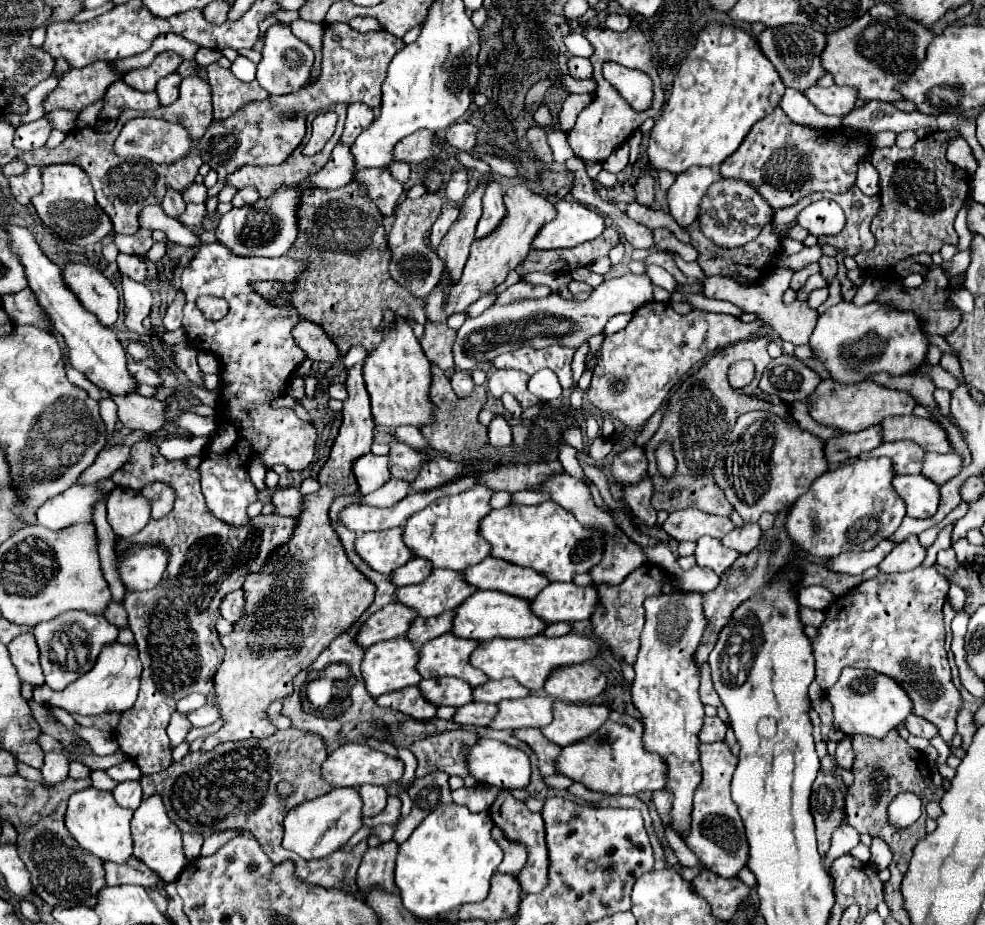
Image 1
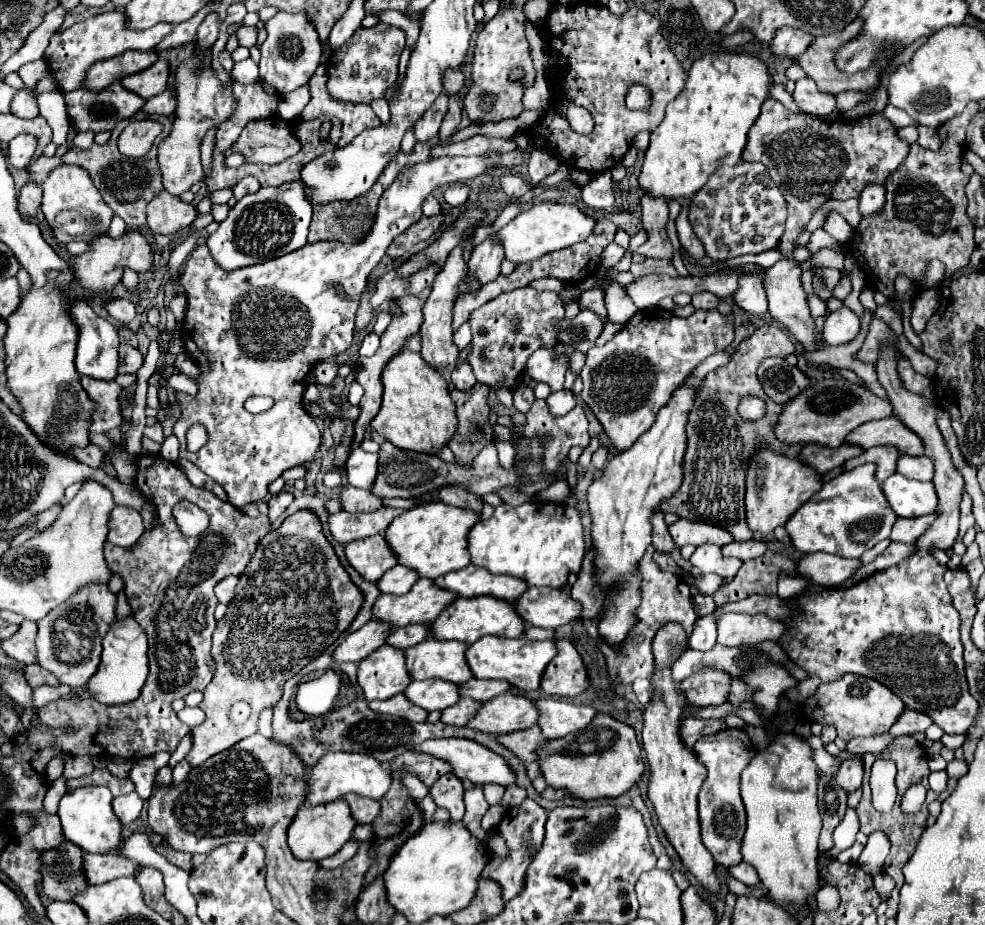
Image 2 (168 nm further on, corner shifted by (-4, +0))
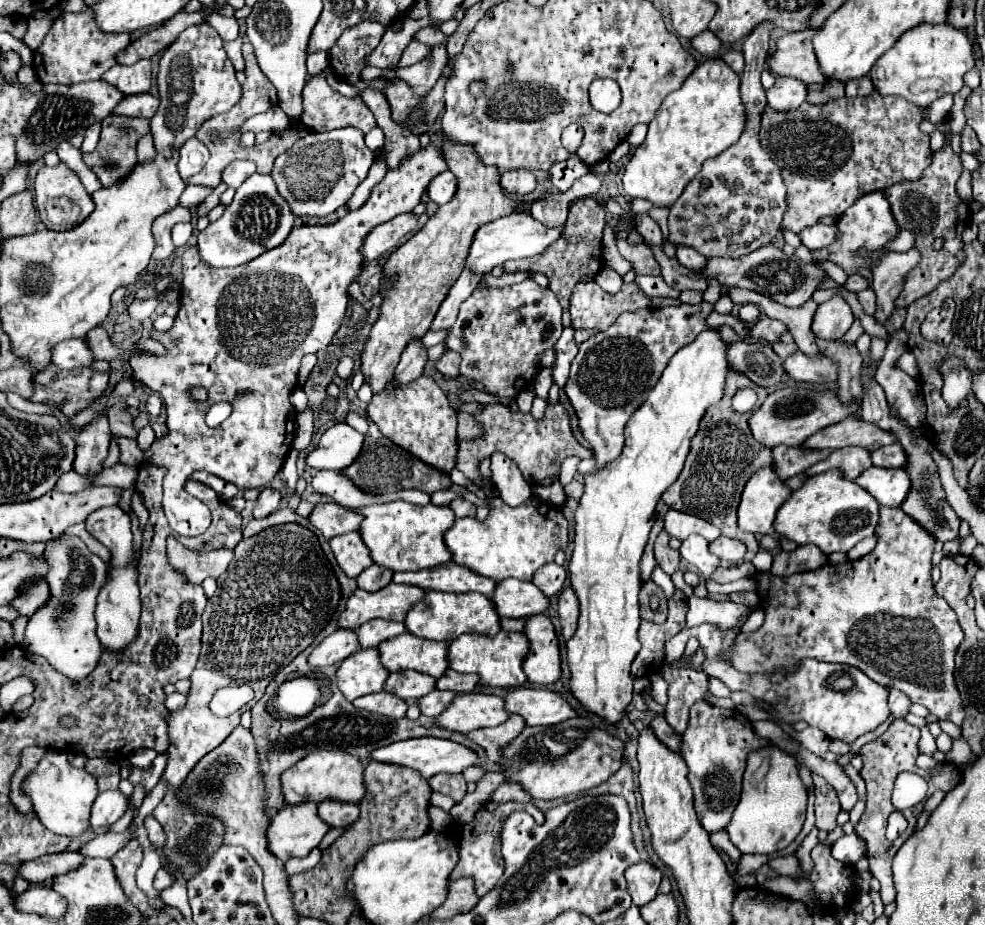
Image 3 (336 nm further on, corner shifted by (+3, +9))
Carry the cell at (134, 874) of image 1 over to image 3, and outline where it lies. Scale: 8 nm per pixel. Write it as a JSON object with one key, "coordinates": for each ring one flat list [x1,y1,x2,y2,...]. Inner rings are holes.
{"coordinates":[[65,851,65,853,53,853,43,855,39,859,33,859,29,863,21,863,17,869,17,875,23,877,29,883,43,883,63,871,71,871,83,863,83,855,77,851]]}

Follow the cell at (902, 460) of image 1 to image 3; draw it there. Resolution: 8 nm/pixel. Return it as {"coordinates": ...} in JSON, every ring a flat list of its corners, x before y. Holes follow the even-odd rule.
{"coordinates":[[843,447,833,451,827,459,815,463,813,467,809,467,805,471,807,477,829,471,829,469,839,469,841,475,845,479,857,479,857,475,861,475,863,469,871,467,871,459,869,459,869,449,863,447]]}

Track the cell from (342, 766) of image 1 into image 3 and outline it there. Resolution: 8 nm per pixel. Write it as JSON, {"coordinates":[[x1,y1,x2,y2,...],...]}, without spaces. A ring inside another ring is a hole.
{"coordinates":[[313,751,305,759,297,761,285,775,281,775,281,795,285,805,299,805,305,801,323,803,325,799,337,799,341,803,357,803,363,799,363,763,361,759,345,751]]}

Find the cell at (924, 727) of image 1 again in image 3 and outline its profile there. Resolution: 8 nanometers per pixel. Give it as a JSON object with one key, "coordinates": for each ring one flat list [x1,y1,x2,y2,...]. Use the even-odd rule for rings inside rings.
{"coordinates":[[893,687,889,689,889,709,895,715,895,719,903,719,907,715,909,705,911,705,911,701,909,701,909,697,905,693,901,693,901,691,893,689]]}

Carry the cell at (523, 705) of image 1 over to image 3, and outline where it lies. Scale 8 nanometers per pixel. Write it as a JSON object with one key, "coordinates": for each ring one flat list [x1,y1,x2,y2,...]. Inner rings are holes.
{"coordinates":[[463,693,449,703,449,707,435,719,437,727,457,733,469,733,481,727,495,727,503,723,509,713,503,707,503,699,497,695]]}

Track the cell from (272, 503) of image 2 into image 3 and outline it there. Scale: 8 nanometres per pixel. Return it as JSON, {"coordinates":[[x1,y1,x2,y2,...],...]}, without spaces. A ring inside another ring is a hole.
{"coordinates":[[273,487,261,489,259,499,255,503,255,509,253,509,253,517,263,519,263,517,275,513,277,507,279,507,279,501,281,501,281,493,277,489,273,489]]}

